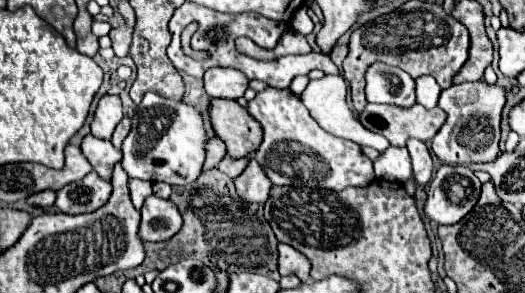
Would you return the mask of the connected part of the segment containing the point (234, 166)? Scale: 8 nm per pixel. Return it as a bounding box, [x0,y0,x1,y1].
[219,156,249,178]

